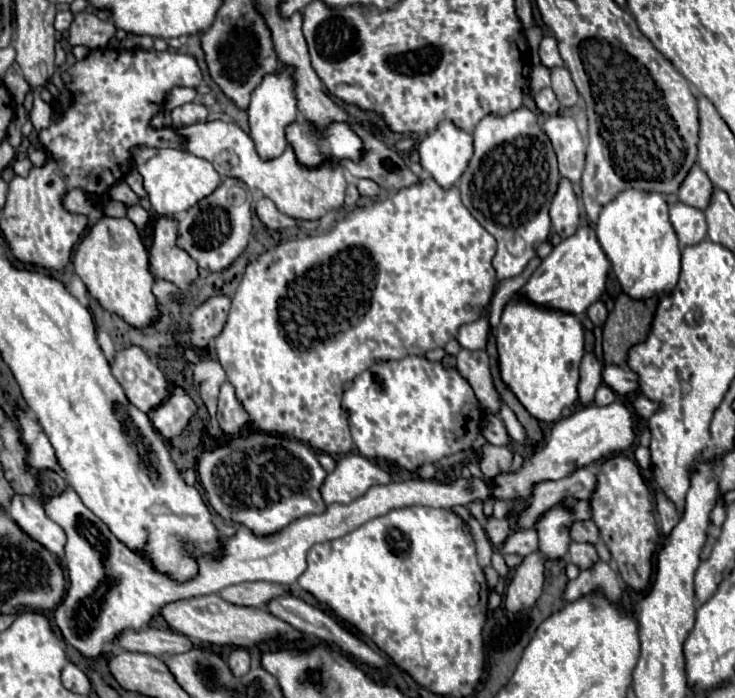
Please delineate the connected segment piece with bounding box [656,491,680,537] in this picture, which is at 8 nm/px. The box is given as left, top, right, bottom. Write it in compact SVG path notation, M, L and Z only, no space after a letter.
M658 491L656 495L656 507L658 507L658 519L660 519L660 529L662 529L662 535L668 537L668 533L678 525L680 521L680 513L676 511L674 503L666 499L666 495L662 491Z

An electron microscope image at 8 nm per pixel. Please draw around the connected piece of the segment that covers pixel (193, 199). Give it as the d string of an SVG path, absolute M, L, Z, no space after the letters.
M134 149L132 163L136 171L140 171L140 175L144 177L144 187L150 195L154 211L162 217L172 217L180 211L188 211L222 183L222 177L206 159L176 149Z

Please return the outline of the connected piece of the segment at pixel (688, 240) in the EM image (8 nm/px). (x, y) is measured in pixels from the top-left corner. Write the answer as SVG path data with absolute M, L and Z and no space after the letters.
M676 203L670 207L670 223L678 235L680 249L700 243L708 231L704 221L704 211L684 203Z

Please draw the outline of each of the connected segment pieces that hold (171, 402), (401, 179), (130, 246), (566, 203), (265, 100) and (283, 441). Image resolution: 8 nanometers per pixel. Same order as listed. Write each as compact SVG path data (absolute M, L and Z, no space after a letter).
M176 387L170 393L170 397L152 411L150 417L154 427L160 431L160 435L170 439L186 429L194 413L196 413L196 403L192 401L192 397L182 387Z
M350 121L352 129L362 137L364 141L364 157L360 163L342 161L342 167L348 169L356 179L370 179L376 181L382 189L396 193L400 189L406 189L408 185L418 185L420 177L416 177L410 167L404 163L404 159L388 149L380 139L370 135L366 129L362 129L358 123Z
M102 217L90 227L74 253L74 271L88 287L88 293L110 313L120 315L128 325L146 329L158 323L160 309L152 293L154 275L150 273L148 251L130 219Z
M560 177L558 191L556 191L552 205L550 205L550 219L552 219L552 227L558 231L558 235L562 239L574 235L580 225L578 201L572 191L572 183L564 177Z
M280 67L280 75L266 75L262 85L252 93L252 101L248 107L250 115L250 137L256 145L256 153L260 159L270 161L284 153L286 149L286 137L284 127L292 123L298 115L296 109L296 97L294 97L294 79L292 79L292 67Z
M254 431L230 439L212 451L204 451L196 469L208 501L218 515L224 521L250 529L258 537L274 535L292 521L306 515L320 515L326 509L320 497L326 471L322 473L316 453L294 439Z

